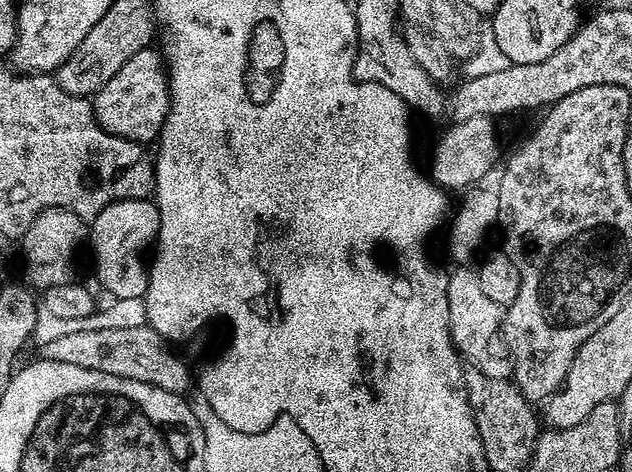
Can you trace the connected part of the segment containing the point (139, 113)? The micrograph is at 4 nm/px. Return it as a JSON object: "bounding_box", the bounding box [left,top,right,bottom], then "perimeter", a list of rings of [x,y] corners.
{"bounding_box":[92,47,169,146],"perimeter":[[[156,47],[139,50],[92,97],[93,113],[103,130],[112,136],[149,146],[160,136],[169,113],[169,78],[165,61]]]}

